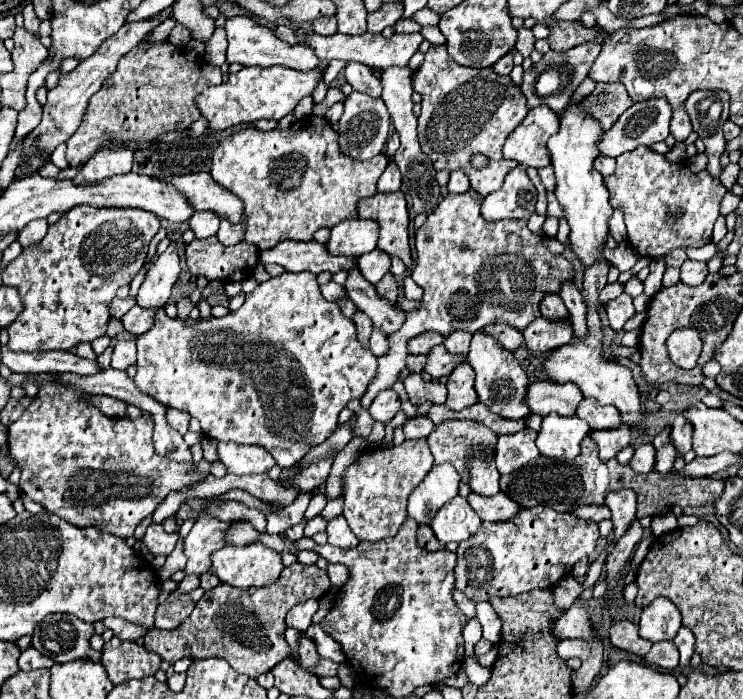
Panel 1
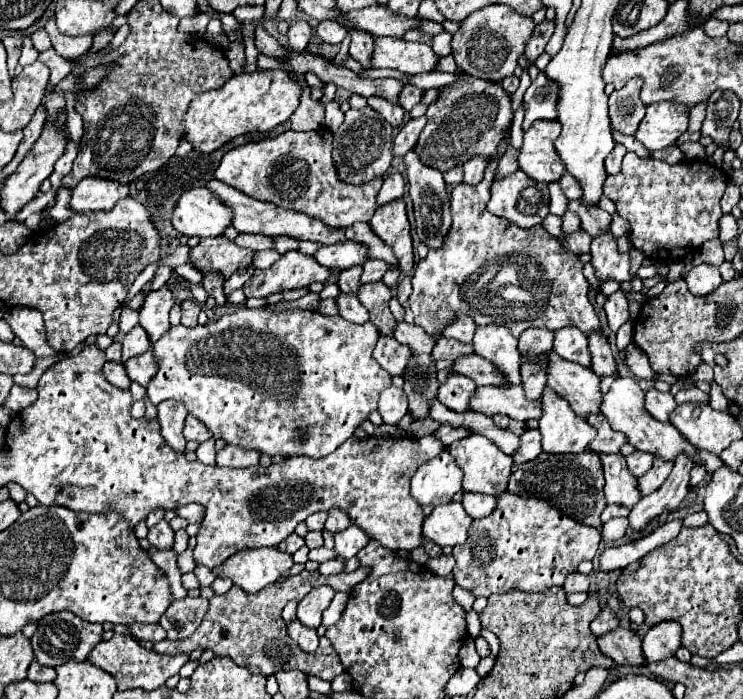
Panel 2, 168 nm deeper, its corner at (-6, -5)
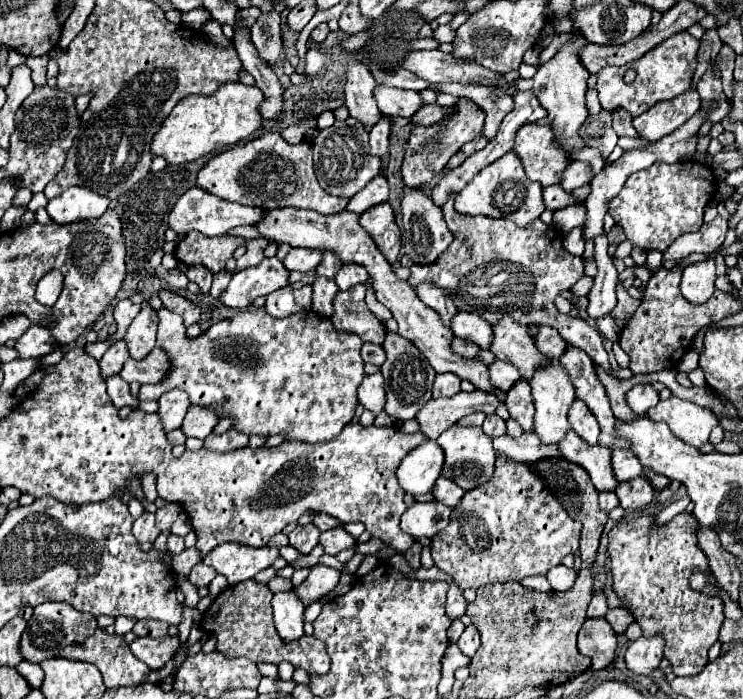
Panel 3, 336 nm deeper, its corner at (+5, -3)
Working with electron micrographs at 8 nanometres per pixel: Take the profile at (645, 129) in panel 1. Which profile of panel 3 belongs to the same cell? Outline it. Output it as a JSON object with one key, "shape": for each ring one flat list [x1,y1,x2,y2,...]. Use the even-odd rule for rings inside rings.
{"shape":[[694,87,684,91,682,95,674,97,672,101,660,101,656,103,648,113,642,113,632,121,634,129,642,139,662,139,668,135,668,131,674,131,688,119,688,115,694,115,700,109,700,95]]}

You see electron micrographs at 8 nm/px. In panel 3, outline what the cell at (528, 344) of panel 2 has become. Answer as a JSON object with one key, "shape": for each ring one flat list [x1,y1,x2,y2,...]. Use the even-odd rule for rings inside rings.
{"shape":[[540,327,540,335,536,335,536,347,538,351,544,351,546,355,564,355,568,349,568,343,558,335,552,327]]}

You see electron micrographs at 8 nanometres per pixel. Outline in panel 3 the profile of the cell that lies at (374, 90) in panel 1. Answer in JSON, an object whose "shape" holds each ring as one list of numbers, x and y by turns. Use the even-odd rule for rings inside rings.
{"shape":[[384,117,376,127,370,131,370,149,374,157,384,159,388,153,388,133,390,133,390,119]]}

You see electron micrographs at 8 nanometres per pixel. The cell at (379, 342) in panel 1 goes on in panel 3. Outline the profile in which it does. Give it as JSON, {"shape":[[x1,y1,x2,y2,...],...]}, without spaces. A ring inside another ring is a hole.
{"shape":[[364,343,362,345,362,359,364,359,364,363,372,363,372,365,380,367,384,363,384,349,382,349,382,345]]}

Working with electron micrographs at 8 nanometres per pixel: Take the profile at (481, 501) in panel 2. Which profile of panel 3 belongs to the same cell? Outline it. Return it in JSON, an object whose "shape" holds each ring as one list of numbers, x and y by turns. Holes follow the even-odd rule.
{"shape":[[438,477,434,483,434,489,432,489,432,495,436,501,440,501,448,507,456,507,456,503,460,503,460,499,464,495,464,489,456,487,456,483,452,483,444,477]]}

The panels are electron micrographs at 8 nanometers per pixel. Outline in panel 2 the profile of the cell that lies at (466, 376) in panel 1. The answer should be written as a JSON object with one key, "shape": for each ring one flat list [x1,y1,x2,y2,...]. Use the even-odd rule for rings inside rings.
{"shape":[[451,375,445,385,439,387,439,401,443,401,453,411,467,411,469,401,475,395,477,385,475,381,463,377,463,375]]}

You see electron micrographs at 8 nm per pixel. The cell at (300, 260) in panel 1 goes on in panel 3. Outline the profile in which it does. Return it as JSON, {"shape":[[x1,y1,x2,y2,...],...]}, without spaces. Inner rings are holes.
{"shape":[[276,257,262,259,256,267,248,267,238,271,228,283,226,291,218,297,218,301,232,309,244,309,252,305,252,301,260,295,270,295,276,289,288,285,290,271,284,271,282,261]]}

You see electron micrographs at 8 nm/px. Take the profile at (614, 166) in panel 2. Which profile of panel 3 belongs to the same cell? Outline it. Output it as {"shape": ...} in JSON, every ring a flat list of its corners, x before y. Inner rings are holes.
{"shape":[[604,109,596,115,588,115,588,119,584,121,584,125,580,127,578,133,580,133,584,145,600,149,604,159,612,153,612,149,616,147,616,141,618,141,618,135,612,129,612,111,604,111]]}

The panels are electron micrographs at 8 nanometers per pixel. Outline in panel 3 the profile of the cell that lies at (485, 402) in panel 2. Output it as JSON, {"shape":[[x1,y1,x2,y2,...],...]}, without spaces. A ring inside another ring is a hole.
{"shape":[[460,391,454,397,430,399,416,413,416,421,420,425,420,433,426,439,438,439,444,427,448,427,448,423,456,423,464,415,470,415,474,411,484,411,486,415,492,415,498,405,500,401,494,395,484,395,482,391,474,393]]}

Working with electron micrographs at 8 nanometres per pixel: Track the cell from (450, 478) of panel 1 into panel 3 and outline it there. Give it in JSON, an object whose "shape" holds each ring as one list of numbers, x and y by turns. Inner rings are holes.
{"shape":[[424,441,416,445,398,465,396,477,400,487,410,493,430,493,436,479,442,473,444,465,444,453,440,451,440,445,436,441]]}

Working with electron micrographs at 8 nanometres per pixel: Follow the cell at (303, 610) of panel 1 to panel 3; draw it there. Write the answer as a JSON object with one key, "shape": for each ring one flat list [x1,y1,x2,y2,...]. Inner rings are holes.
{"shape":[[314,565,308,579,296,587,294,591,300,595,300,599,304,601,304,605,308,607,310,603,318,601,320,597,328,595,336,585,338,585,338,579,340,579,340,571,332,569,332,567,326,567,326,565]]}

